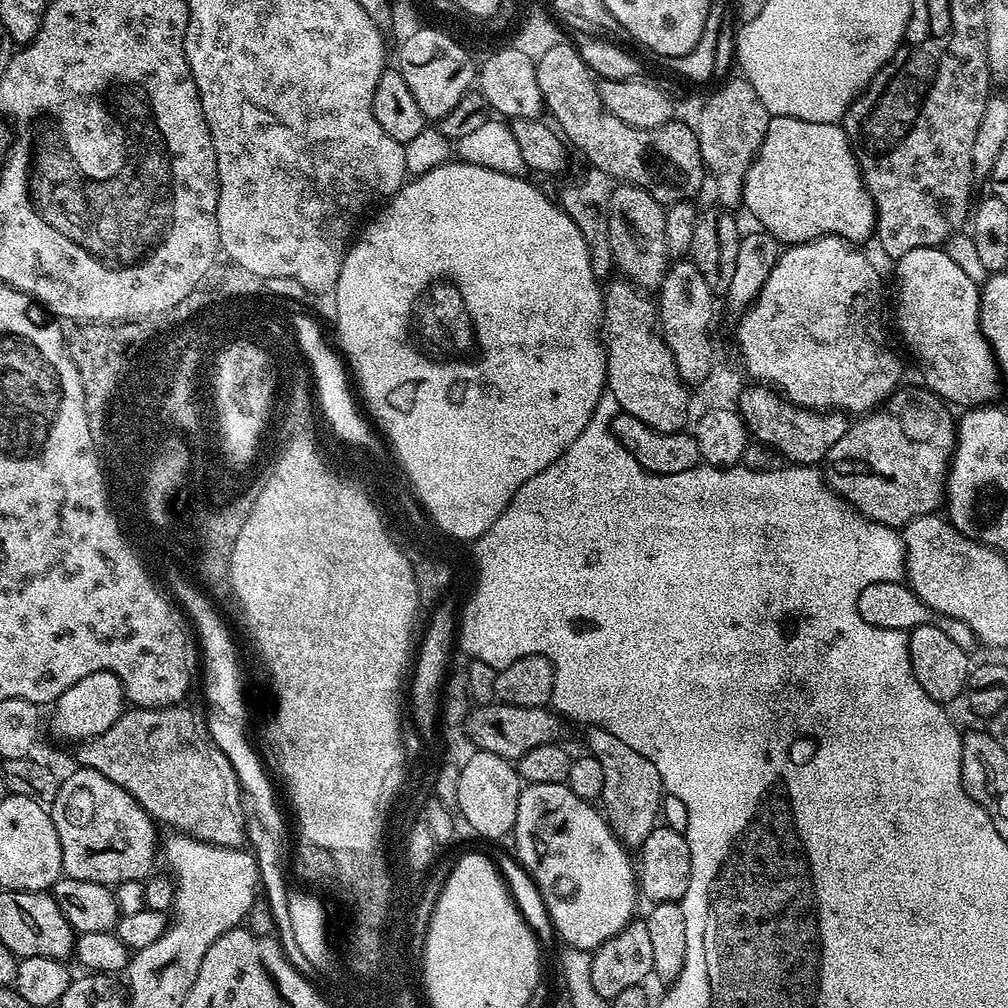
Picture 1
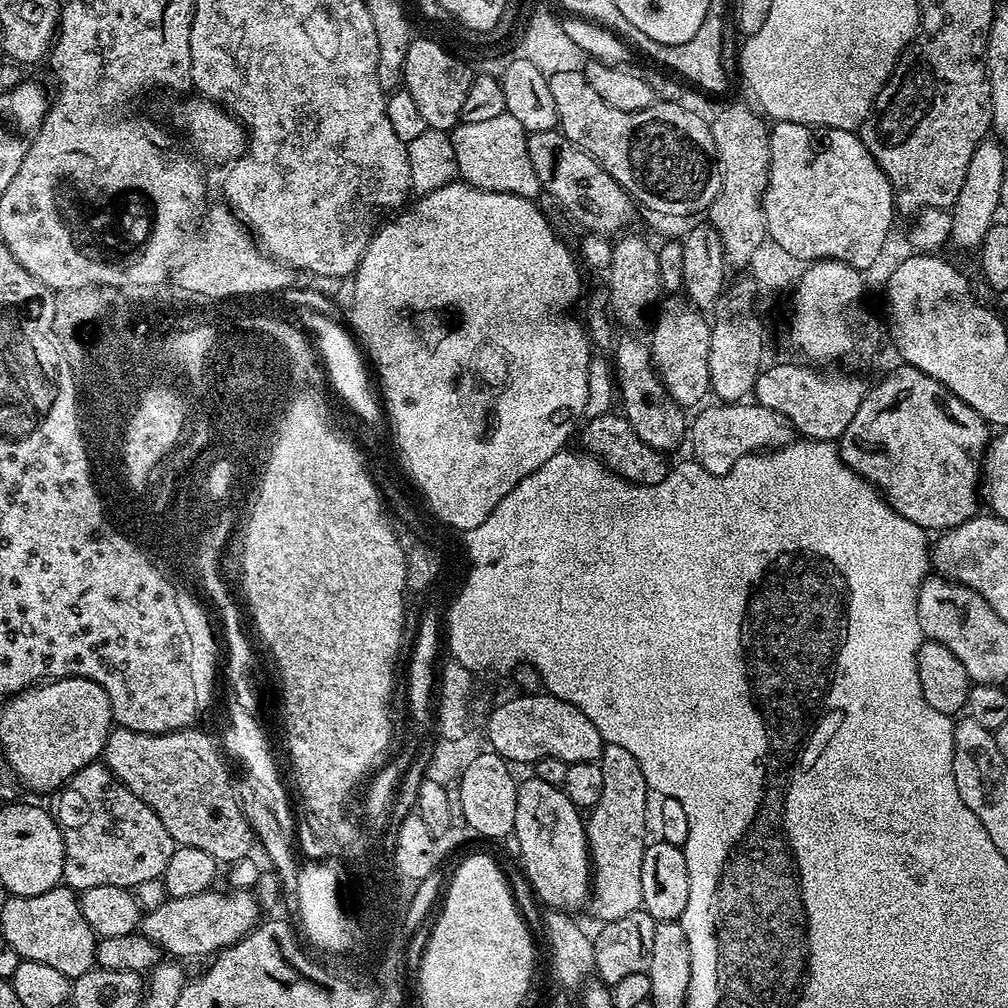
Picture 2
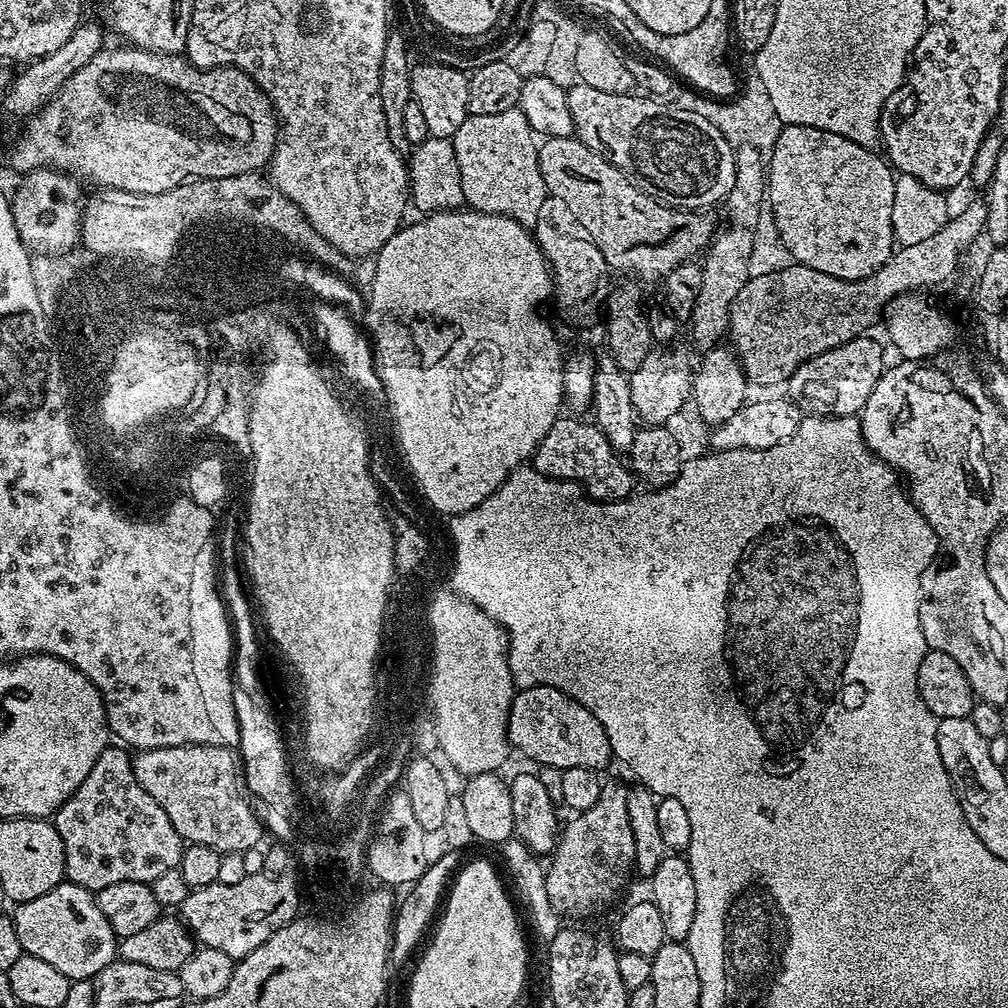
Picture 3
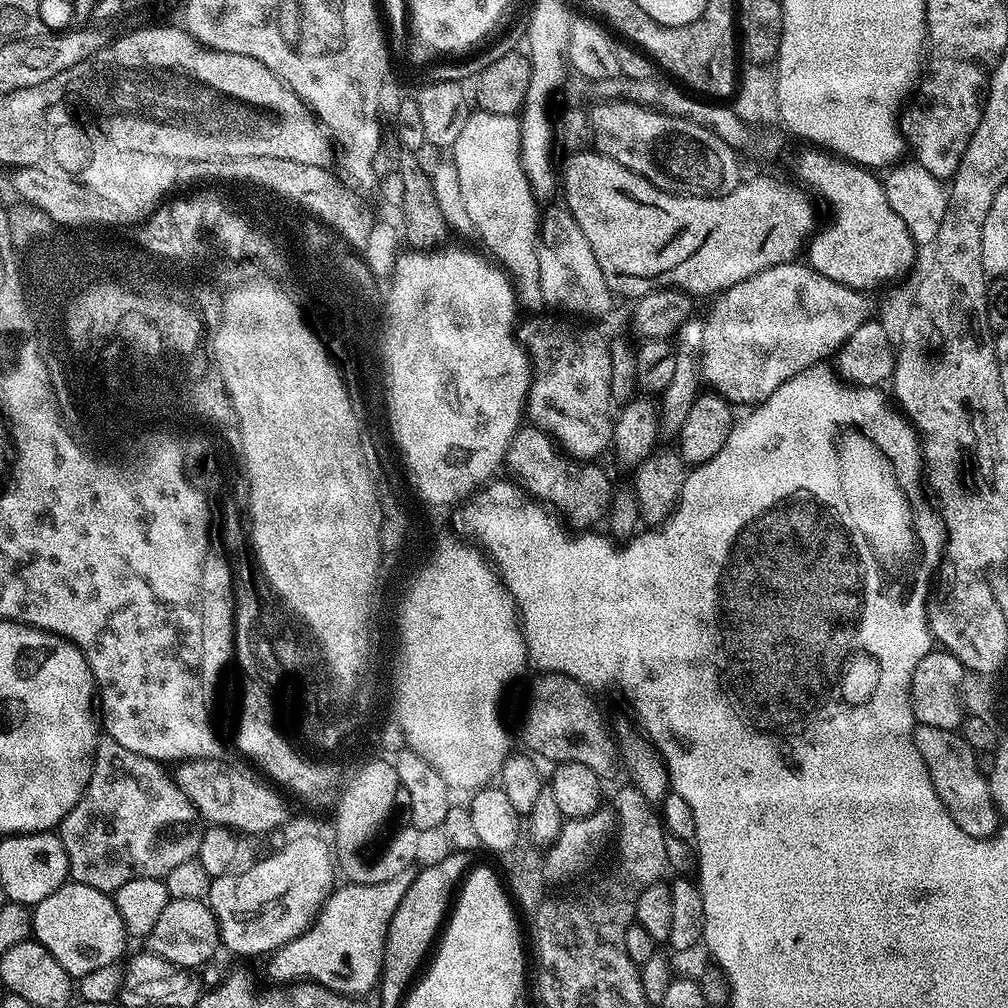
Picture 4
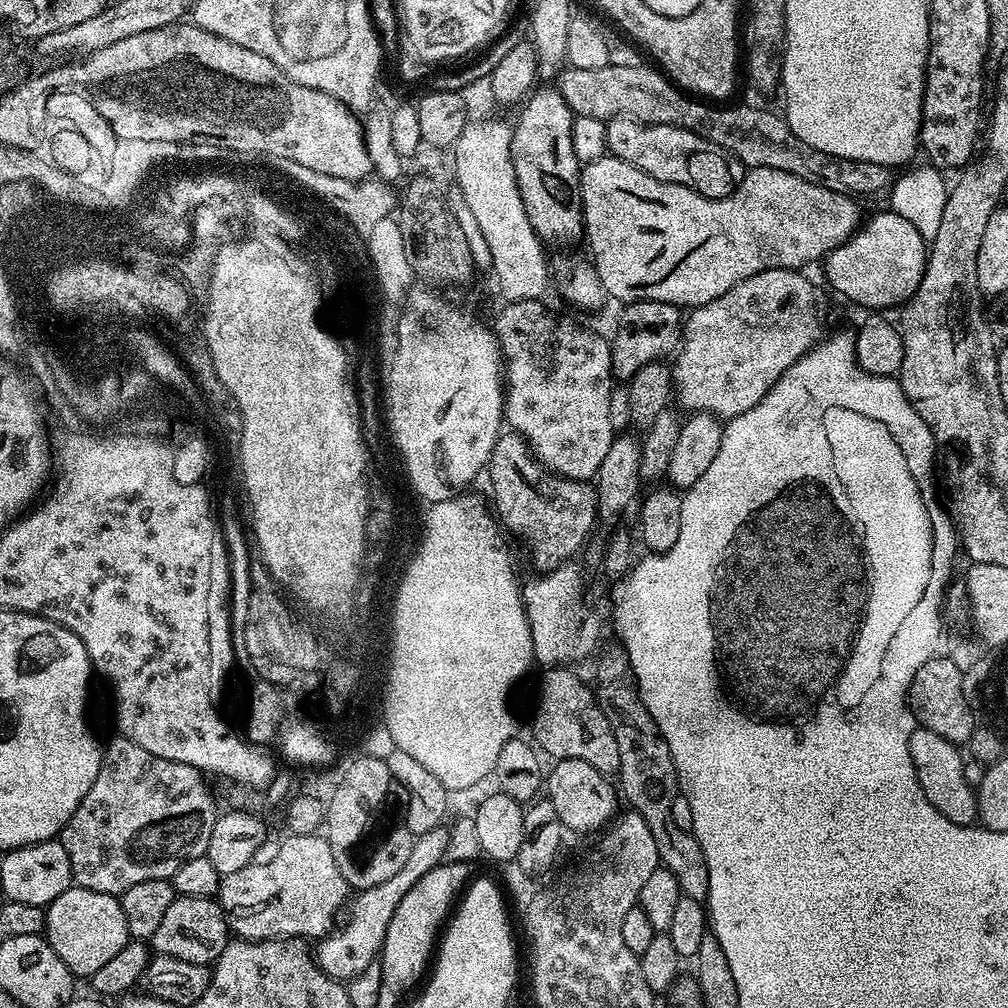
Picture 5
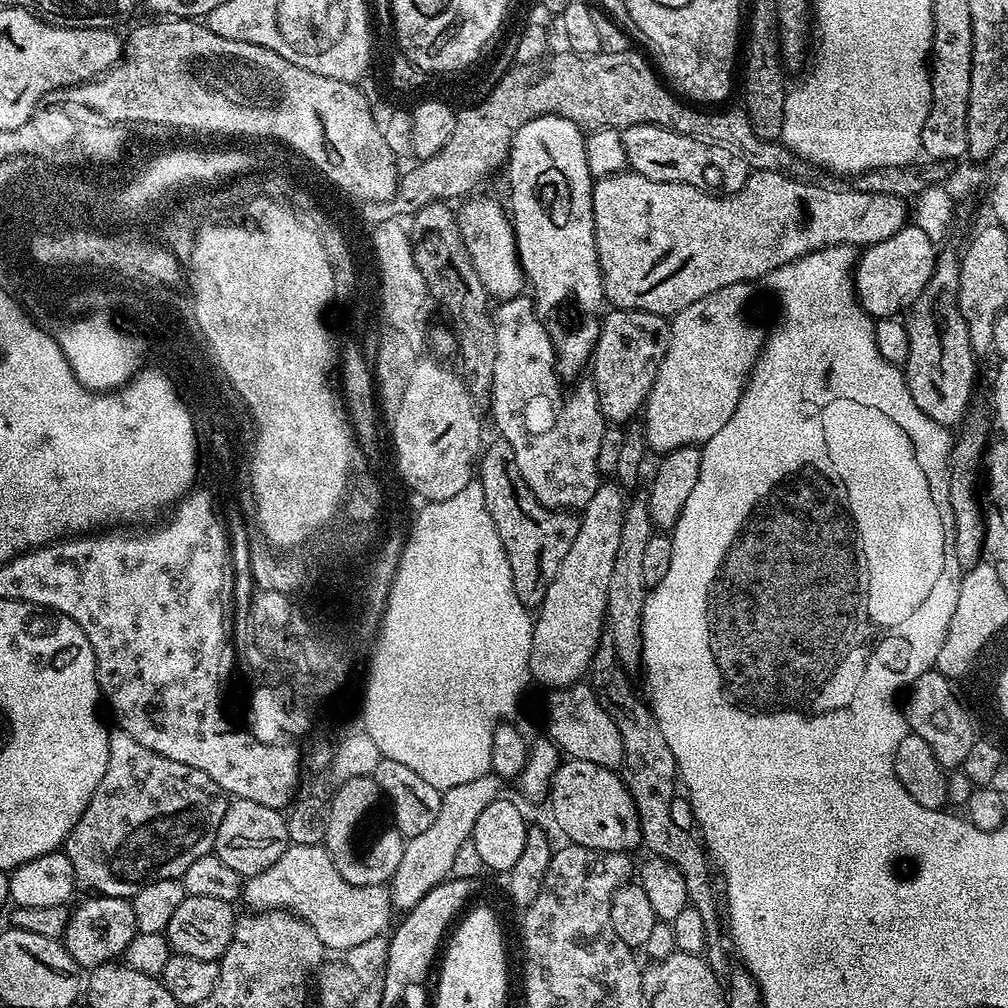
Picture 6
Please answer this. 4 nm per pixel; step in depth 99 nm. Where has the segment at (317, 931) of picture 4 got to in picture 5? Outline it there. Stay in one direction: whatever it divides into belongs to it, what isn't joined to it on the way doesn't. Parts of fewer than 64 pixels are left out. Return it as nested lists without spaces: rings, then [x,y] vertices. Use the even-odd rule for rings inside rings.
[[[443,827],[415,837],[410,858],[407,859],[407,863],[403,864],[402,870],[399,870],[398,874],[390,878],[389,881],[361,891],[352,906],[352,914],[344,926],[329,932],[317,943],[320,945],[314,948],[314,959],[320,969],[337,982],[349,982],[348,980],[354,979],[355,976],[362,975],[371,964],[373,967],[386,938],[390,920],[398,909],[398,904],[424,874],[434,870],[442,863],[448,851],[449,833]]]

